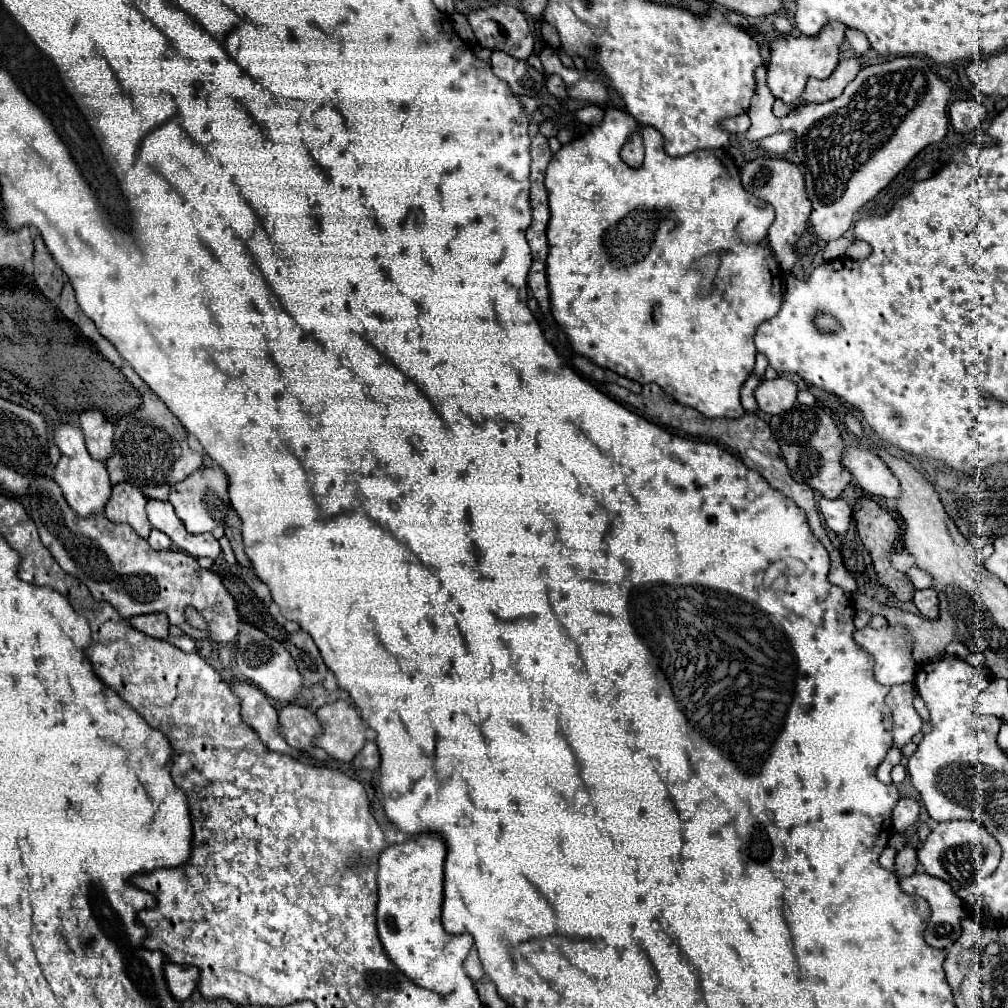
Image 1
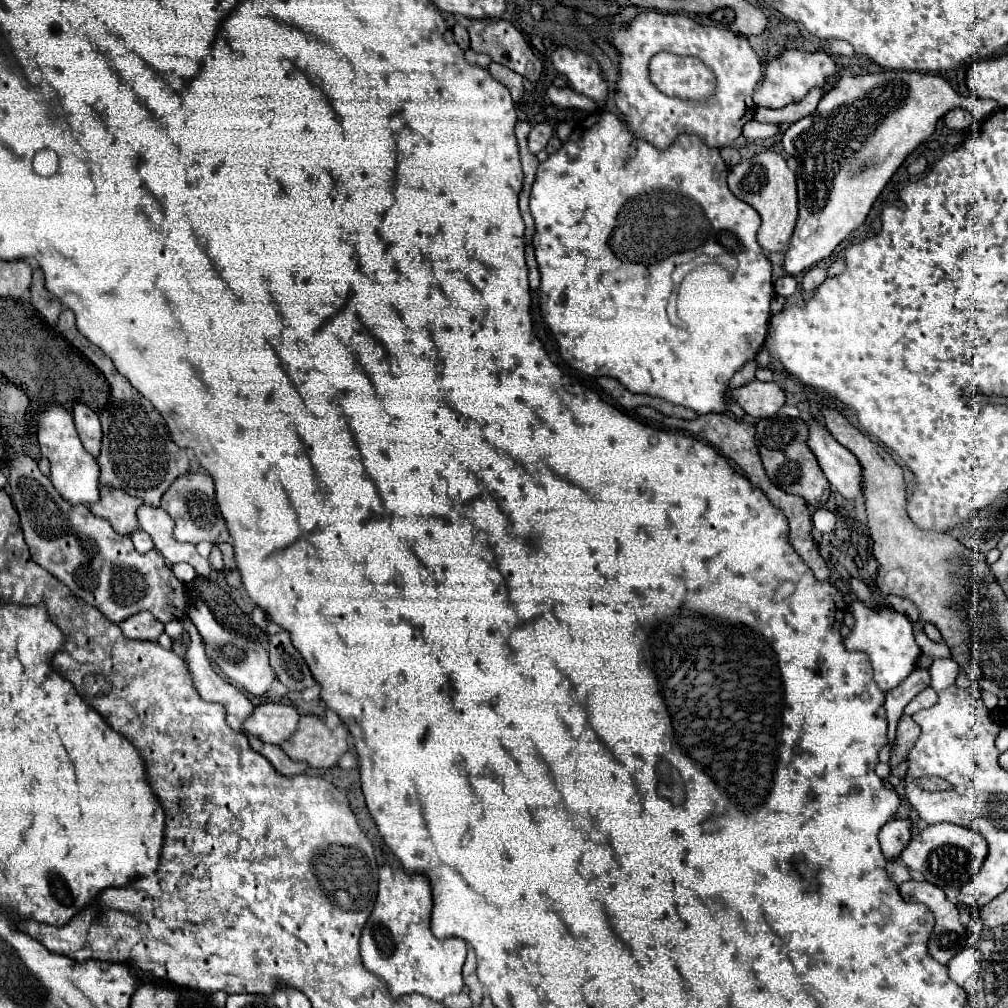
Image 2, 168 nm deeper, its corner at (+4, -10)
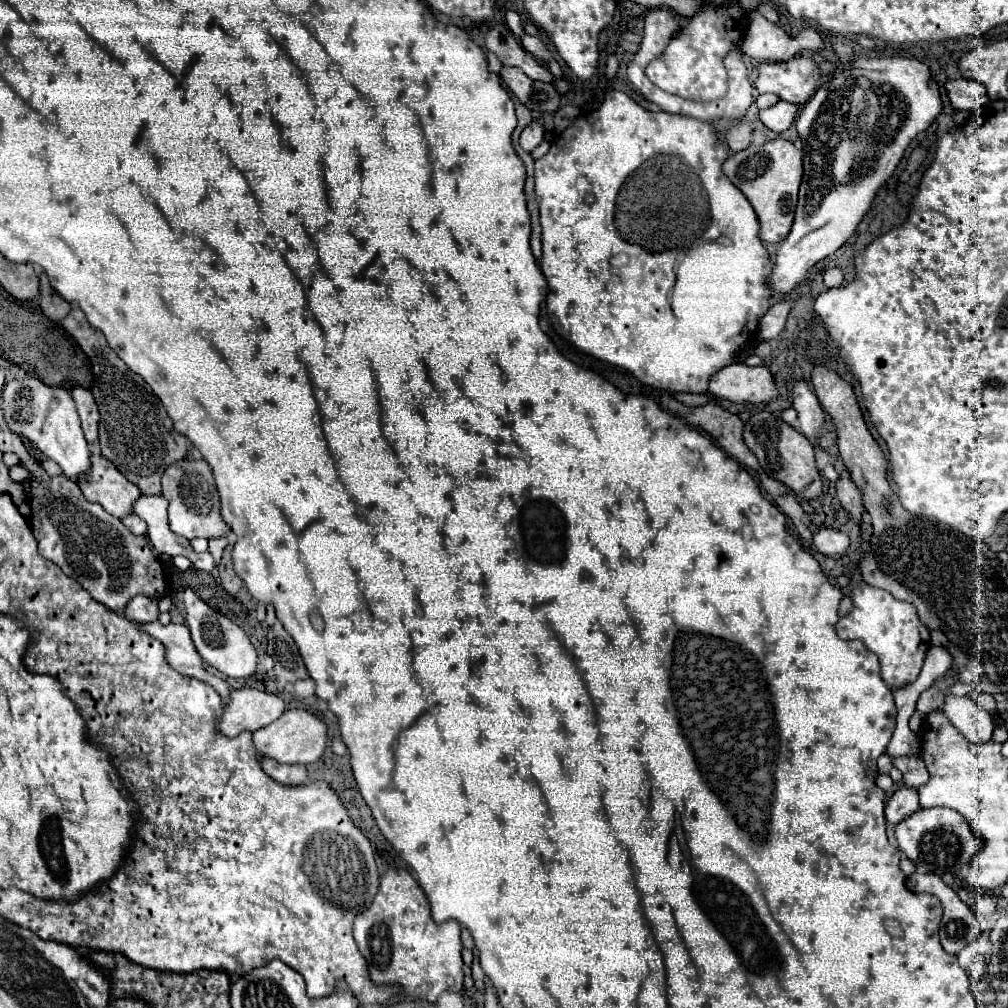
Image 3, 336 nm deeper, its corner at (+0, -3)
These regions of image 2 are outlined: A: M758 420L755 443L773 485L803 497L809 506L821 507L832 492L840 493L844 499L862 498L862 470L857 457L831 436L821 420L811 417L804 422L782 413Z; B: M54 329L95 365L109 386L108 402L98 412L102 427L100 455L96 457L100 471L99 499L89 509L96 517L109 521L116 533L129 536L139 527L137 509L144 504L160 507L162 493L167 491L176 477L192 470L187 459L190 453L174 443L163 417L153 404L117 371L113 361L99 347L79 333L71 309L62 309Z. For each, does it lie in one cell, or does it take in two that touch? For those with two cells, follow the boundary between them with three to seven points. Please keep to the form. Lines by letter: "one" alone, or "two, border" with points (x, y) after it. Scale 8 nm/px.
A: two, border (806, 422), (806, 444), (832, 491)
B: two, border (100, 485), (105, 484), (124, 490), (133, 496), (137, 496), (144, 503)

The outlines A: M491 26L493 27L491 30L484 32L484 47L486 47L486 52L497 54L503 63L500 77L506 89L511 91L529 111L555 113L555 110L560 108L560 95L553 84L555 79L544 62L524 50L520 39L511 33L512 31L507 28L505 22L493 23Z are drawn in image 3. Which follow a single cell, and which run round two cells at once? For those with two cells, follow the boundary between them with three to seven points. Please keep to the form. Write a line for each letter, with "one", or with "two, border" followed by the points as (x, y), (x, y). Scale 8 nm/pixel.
A: two, border (503, 66), (518, 67), (534, 80), (552, 83)

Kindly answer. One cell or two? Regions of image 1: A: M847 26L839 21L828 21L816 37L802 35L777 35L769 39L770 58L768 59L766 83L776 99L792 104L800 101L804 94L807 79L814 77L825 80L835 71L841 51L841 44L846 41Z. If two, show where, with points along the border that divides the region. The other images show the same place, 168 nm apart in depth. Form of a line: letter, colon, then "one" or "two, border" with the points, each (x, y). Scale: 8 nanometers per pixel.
A: one

